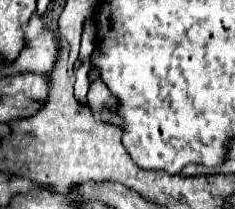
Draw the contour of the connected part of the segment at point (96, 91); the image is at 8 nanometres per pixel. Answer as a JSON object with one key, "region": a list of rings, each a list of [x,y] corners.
{"region":[[[95,81],[89,89],[89,105],[95,113],[111,111],[111,105],[115,105],[115,97],[111,97],[109,89],[101,81]]]}

